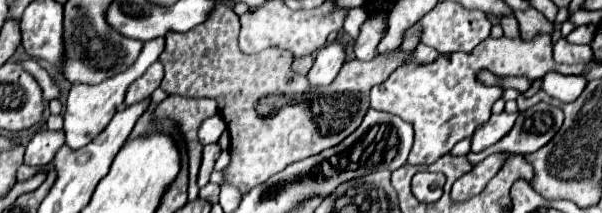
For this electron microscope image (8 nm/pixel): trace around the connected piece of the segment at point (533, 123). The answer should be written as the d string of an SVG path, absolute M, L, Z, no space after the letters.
M537 103L531 109L519 113L513 129L499 143L495 143L480 153L470 152L466 157L471 164L475 165L499 151L521 153L521 155L533 153L553 139L561 123L563 123L561 109L551 107L547 103Z

